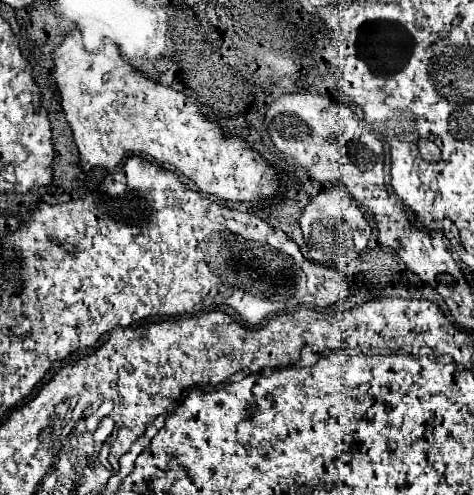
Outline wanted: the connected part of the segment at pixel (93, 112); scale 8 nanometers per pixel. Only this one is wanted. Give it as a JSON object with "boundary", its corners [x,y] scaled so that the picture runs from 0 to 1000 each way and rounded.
{"boundary":[[[158,59],[137,71],[137,79],[112,103],[112,127],[112,156],[129,184],[129,212],[137,236],[154,257],[154,281],[167,301],[167,333],[175,349],[192,349],[192,341],[200,337],[243,341],[259,325],[259,317],[297,313],[323,317],[340,333],[369,333],[390,358],[411,366],[424,386],[475,406],[559,406],[580,394],[589,378],[589,354],[555,321],[551,309],[521,297],[508,273],[475,273],[475,257],[432,236],[407,196],[340,172],[314,160],[302,143],[264,127],[251,111],[251,99],[234,83],[222,83],[217,99],[209,103],[179,103],[171,63]]]}

